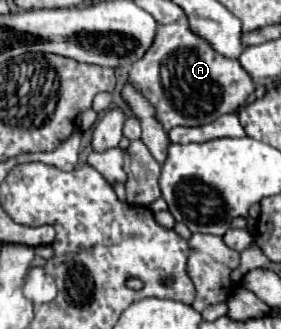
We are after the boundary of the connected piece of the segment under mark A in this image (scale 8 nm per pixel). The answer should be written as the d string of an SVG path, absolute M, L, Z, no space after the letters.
M186 16L158 28L152 48L132 64L128 82L154 106L156 118L166 132L176 126L210 124L218 116L236 112L256 90L254 80L242 70L240 62L224 58L194 34Z

